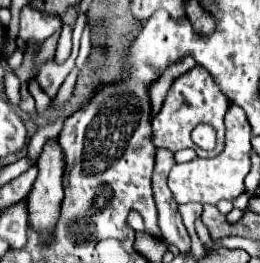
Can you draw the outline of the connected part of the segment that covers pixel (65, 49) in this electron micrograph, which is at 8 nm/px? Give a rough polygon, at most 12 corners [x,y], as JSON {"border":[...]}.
{"border":[[63,22],[55,60],[71,54],[73,26]]}

